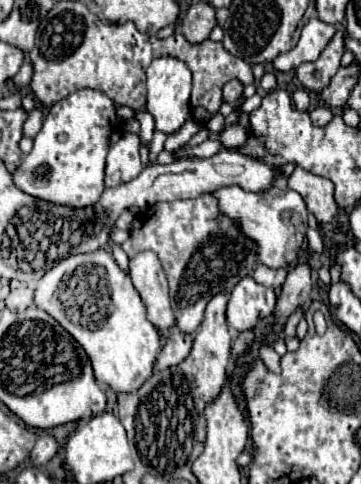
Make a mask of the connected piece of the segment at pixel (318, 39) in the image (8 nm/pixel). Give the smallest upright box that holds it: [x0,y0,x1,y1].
[274,19,336,71]

